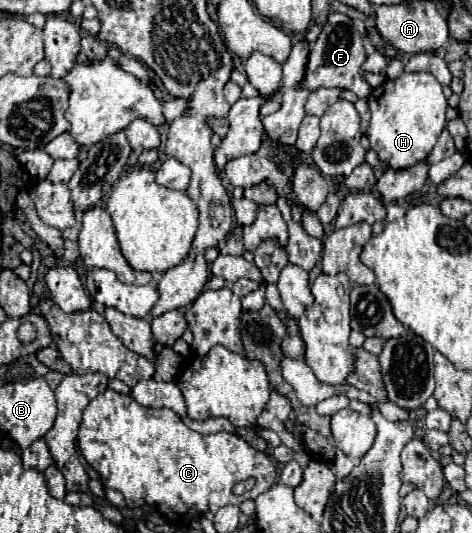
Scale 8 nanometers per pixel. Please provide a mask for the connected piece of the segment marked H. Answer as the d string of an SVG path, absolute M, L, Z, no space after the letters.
M417 71L389 79L371 91L367 103L371 109L367 139L379 159L385 161L391 169L407 169L419 161L425 161L429 151L435 147L439 133L445 129L447 99L439 81L431 73Z

